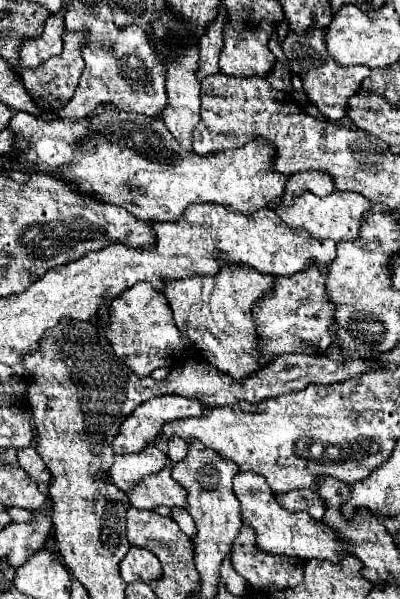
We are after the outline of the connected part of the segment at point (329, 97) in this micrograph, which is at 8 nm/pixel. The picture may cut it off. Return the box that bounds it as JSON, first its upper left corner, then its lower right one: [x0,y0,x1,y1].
[281,30,371,120]

